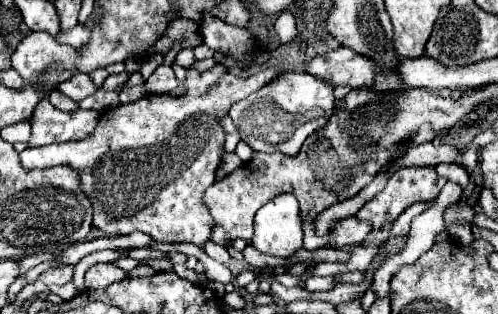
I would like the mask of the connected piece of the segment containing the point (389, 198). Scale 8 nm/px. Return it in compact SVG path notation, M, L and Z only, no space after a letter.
M405 166L405 168L399 168L387 182L387 186L383 188L383 192L379 192L371 202L367 202L359 212L357 212L357 218L359 220L369 220L375 230L379 230L383 226L383 222L387 220L393 220L393 218L399 218L405 208L409 208L411 204L417 204L417 202L433 202L443 184L447 182L447 178L439 176L435 172L435 166Z

